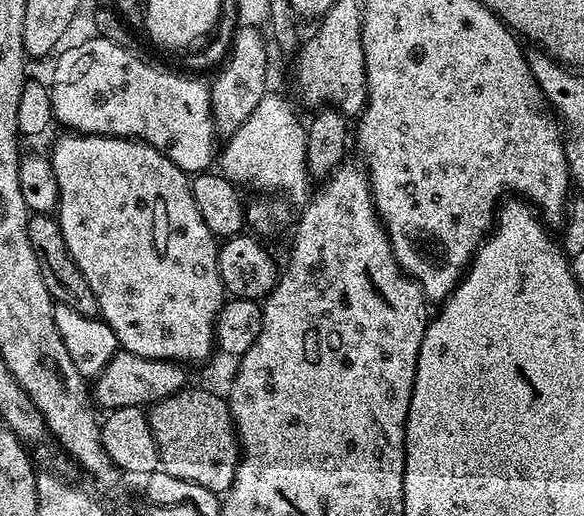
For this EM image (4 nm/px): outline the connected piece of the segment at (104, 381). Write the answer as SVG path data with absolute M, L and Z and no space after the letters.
M117 351L106 363L94 381L94 401L101 410L111 411L138 405L151 407L157 401L174 395L179 389L189 384L188 373L183 364L178 361L163 361L162 359L146 359L142 355Z

